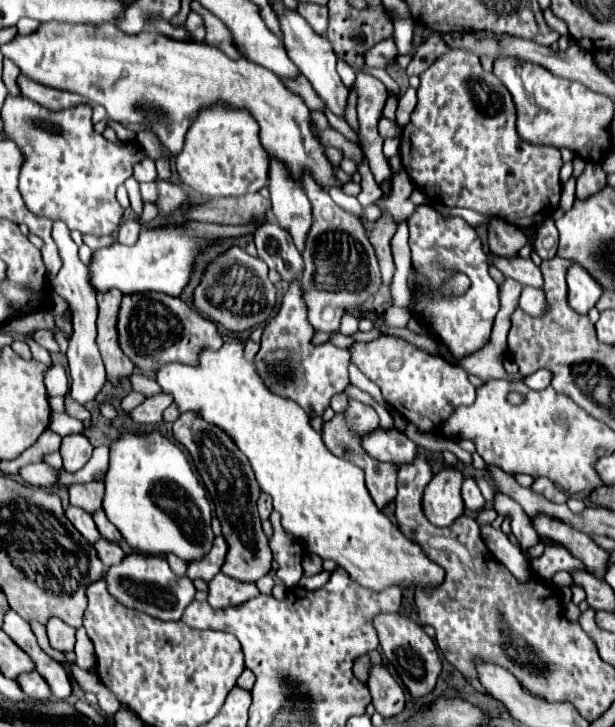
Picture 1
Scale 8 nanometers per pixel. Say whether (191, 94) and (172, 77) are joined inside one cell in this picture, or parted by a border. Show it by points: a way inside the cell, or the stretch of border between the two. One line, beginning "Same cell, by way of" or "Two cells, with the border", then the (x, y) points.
Same cell, by way of (183, 86)

